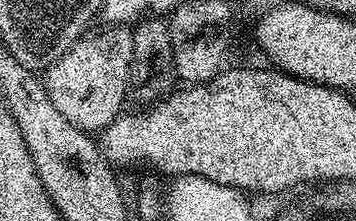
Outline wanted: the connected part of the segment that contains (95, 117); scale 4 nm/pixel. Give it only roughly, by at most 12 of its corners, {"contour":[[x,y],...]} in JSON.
{"contour":[[132,31],[83,35],[44,71],[52,105],[100,133],[123,114]]}

